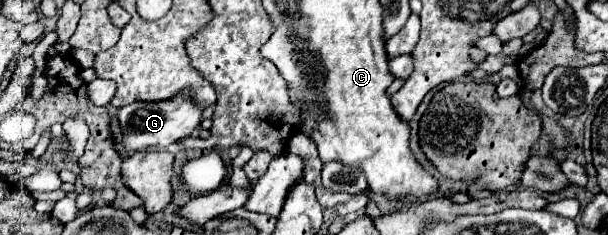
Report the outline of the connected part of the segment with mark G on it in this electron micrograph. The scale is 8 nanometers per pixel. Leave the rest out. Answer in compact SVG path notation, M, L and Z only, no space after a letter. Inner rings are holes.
M187 95L175 97L175 101L129 103L117 111L119 125L125 133L121 143L127 153L135 153L135 151L143 151L143 149L165 149L171 143L189 137L193 133L193 129L199 127L201 113L203 113L203 109L195 109L195 105L191 105L191 99Z

